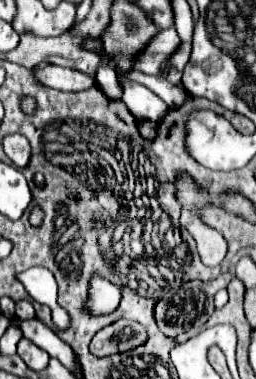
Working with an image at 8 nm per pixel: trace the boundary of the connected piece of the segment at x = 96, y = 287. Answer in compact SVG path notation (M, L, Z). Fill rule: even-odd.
M94 274L88 284L90 284L90 289L86 312L93 316L108 315L118 308L120 298L122 298L120 286L112 284L110 280L106 280L100 274Z

